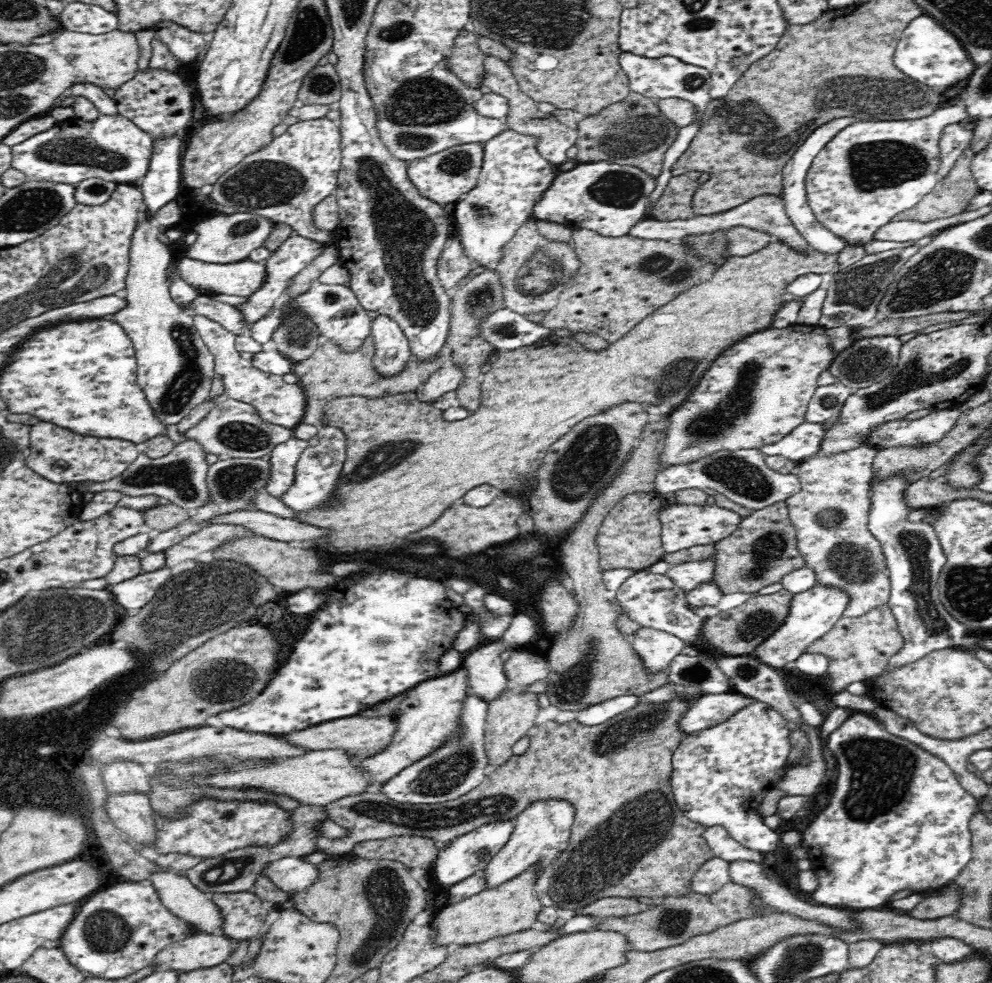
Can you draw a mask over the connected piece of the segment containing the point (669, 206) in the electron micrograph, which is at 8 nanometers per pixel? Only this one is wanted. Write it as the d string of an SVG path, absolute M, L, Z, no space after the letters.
M686 172L686 174L673 176L656 200L649 217L658 220L686 220L695 216L693 213L693 196L699 187L698 177L702 172Z

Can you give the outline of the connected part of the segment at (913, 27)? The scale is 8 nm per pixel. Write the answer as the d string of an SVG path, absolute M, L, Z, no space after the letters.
M928 14L916 16L902 31L895 53L894 66L918 82L929 86L943 95L964 83L974 72L976 65L962 47L962 43L934 17Z

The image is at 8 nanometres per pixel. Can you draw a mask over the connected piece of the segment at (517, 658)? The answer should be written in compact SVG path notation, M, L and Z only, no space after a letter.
M519 649L511 652L509 658L502 662L505 675L510 685L525 688L537 680L546 680L549 664L545 656Z

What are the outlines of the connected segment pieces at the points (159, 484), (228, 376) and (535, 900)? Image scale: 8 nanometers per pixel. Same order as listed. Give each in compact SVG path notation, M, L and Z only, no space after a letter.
M183 438L179 440L179 444L175 446L172 452L163 458L152 459L142 454L121 475L115 476L112 480L94 483L90 486L80 483L79 486L81 487L77 489L80 492L92 491L93 493L102 490L117 490L123 496L162 496L175 505L191 511L204 506L209 501L206 479L210 460L200 444L195 440Z
M193 315L193 324L202 341L208 346L215 359L215 374L221 376L225 383L225 394L228 398L254 405L262 420L294 429L302 423L306 398L299 384L287 384L282 376L270 374L254 368L251 360L244 360L235 348L236 336L220 324L204 316Z
M531 867L529 871L522 872L522 875L512 880L494 888L484 889L464 900L442 904L430 922L436 931L435 942L439 946L451 948L466 947L486 942L490 938L509 936L536 927L536 918L543 909L540 897L536 897L533 893L539 868Z

